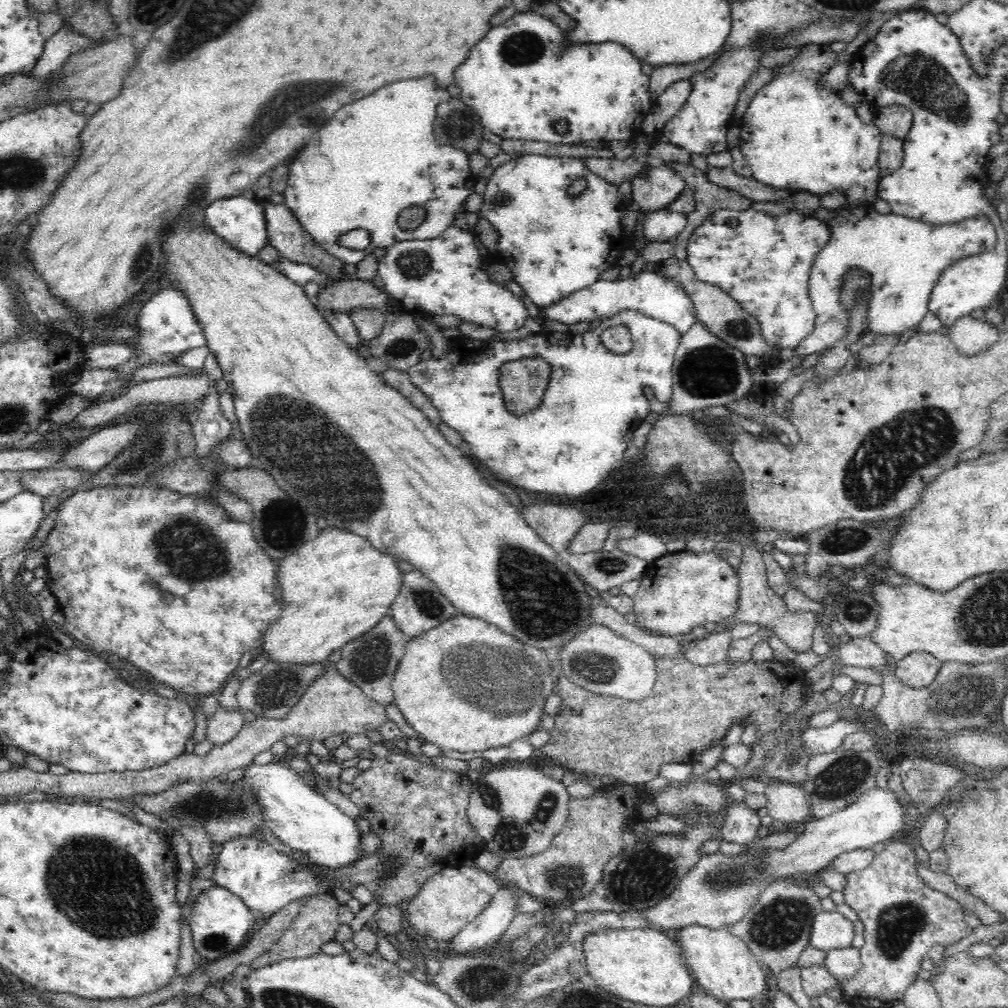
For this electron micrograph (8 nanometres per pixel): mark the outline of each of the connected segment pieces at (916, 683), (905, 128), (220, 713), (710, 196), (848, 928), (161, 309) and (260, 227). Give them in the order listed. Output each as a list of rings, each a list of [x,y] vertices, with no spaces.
[[[918,650],[896,663],[895,674],[905,686],[925,688],[934,682],[940,666],[941,662],[933,654]]]
[[[892,104],[886,108],[874,108],[874,124],[882,134],[894,135],[904,140],[910,134],[913,112],[904,106]]]
[[[219,705],[217,708],[214,716],[207,721],[207,740],[214,742],[215,746],[232,741],[245,724],[244,716],[240,711],[234,712]]]
[[[672,162],[666,165],[680,173],[687,184],[687,188],[692,190],[696,199],[694,212],[687,216],[686,228],[672,242],[669,242],[673,246],[675,257],[680,260],[687,260],[687,243],[690,236],[698,226],[702,226],[708,216],[720,209],[750,210],[752,200],[734,190],[710,182],[704,172],[691,164],[674,164]]]
[[[822,911],[812,923],[810,945],[820,950],[834,950],[852,946],[854,925],[837,911]]]
[[[174,286],[160,290],[154,298],[149,299],[138,313],[137,320],[140,332],[133,343],[136,356],[132,360],[112,368],[121,374],[130,374],[132,370],[140,366],[155,362],[173,364],[175,358],[186,350],[206,346],[206,338],[201,323],[194,315],[186,296],[180,290],[176,290]]]
[[[247,195],[220,199],[212,202],[204,210],[204,227],[220,237],[232,248],[244,254],[257,256],[258,252],[268,243],[268,227],[266,227],[266,217],[264,217],[264,207],[258,200]]]

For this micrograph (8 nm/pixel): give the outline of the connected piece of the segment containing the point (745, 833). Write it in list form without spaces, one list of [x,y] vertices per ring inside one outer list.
[[[743,800],[731,801],[726,807],[726,819],[720,828],[723,840],[749,845],[754,838],[758,838],[761,819],[756,811],[747,808]]]

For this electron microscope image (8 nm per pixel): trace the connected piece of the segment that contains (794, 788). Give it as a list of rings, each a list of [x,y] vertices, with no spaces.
[[[776,779],[765,782],[766,808],[772,819],[782,821],[786,826],[792,822],[805,822],[811,818],[811,806],[807,794],[800,786]]]

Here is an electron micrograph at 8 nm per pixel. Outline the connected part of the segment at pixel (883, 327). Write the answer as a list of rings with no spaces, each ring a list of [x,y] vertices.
[[[869,208],[868,214],[862,216],[860,220],[854,222],[854,214],[839,214],[833,218],[831,222],[826,223],[830,228],[830,241],[820,252],[814,262],[812,273],[810,274],[810,299],[816,311],[815,328],[800,346],[796,346],[795,356],[797,358],[794,363],[781,363],[778,360],[772,360],[770,367],[765,368],[766,359],[756,359],[754,356],[746,357],[746,363],[752,371],[752,390],[743,398],[756,400],[758,398],[768,398],[774,394],[776,387],[784,382],[787,378],[791,378],[791,368],[800,367],[802,357],[810,356],[814,352],[822,352],[834,344],[838,344],[846,334],[848,334],[848,312],[840,302],[843,277],[848,270],[854,268],[862,268],[872,276],[872,298],[870,298],[870,306],[868,306],[868,324],[866,332],[873,332],[876,336],[890,336],[890,334],[904,333],[904,330],[910,328],[918,328],[920,320],[929,311],[929,300],[932,289],[935,287],[937,278],[944,270],[948,270],[948,266],[952,266],[958,260],[964,260],[968,256],[976,256],[976,254],[984,254],[984,251],[992,250],[997,243],[996,230],[994,225],[988,221],[988,218],[981,215],[976,218],[967,218],[966,221],[957,223],[956,225],[928,225],[924,222],[916,221],[914,218],[898,216],[896,214],[878,214],[874,208]]]

